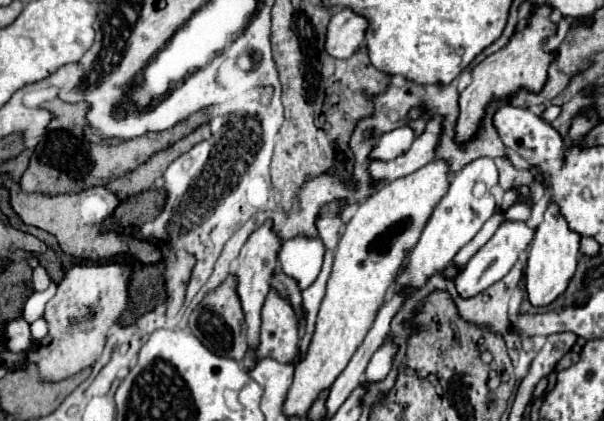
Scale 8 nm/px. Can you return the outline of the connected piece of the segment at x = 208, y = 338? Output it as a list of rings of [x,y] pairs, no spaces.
[[[228,275],[226,281],[222,281],[216,289],[208,291],[206,297],[196,305],[196,309],[190,315],[190,331],[216,355],[220,357],[230,357],[236,361],[242,361],[244,353],[248,351],[248,341],[246,341],[246,321],[244,321],[244,311],[238,301],[236,293],[236,275]]]

